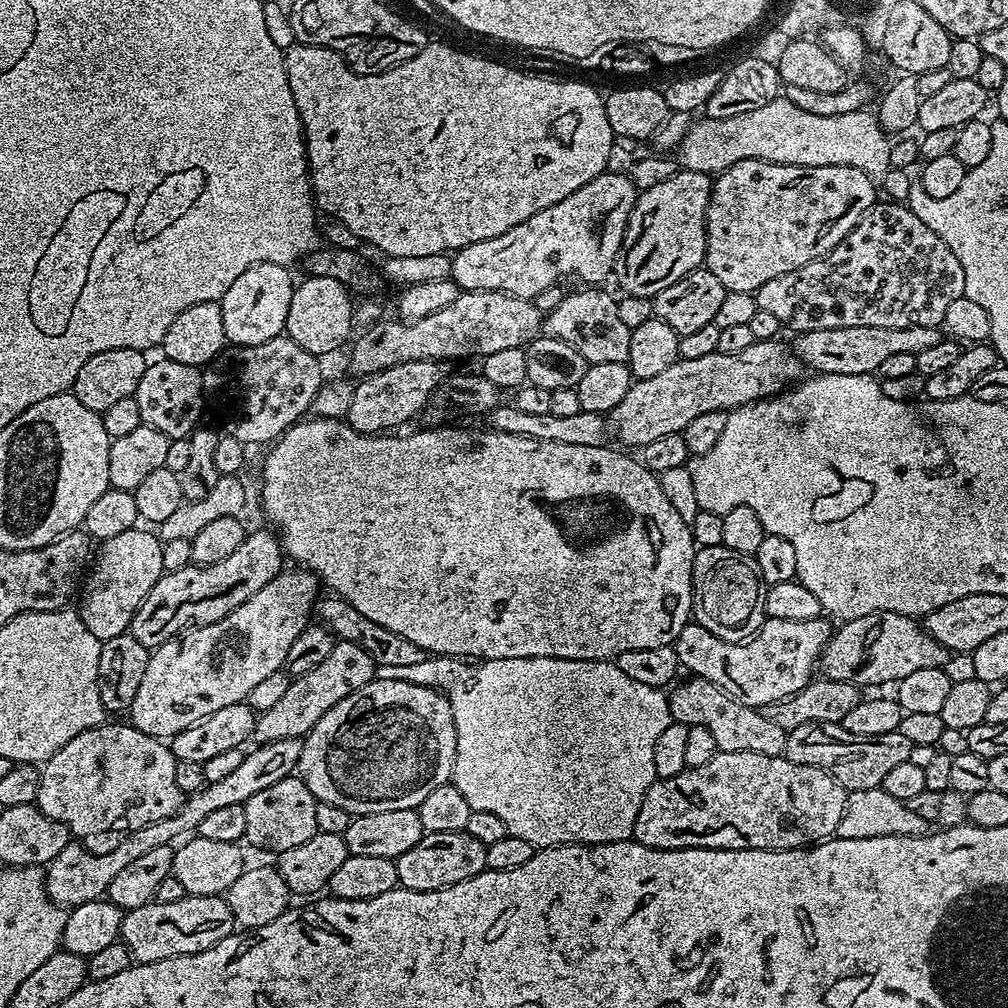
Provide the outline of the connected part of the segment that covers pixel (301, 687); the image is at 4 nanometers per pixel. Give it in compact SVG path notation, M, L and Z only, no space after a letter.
M342 640L336 643L334 650L330 650L330 658L325 658L319 666L314 666L306 674L295 677L289 683L286 695L281 698L270 710L259 713L256 718L256 725L252 731L252 740L257 745L278 742L282 738L299 739L308 735L308 731L342 698L354 694L354 690L362 690L370 681L377 679L378 666L366 654L366 650L360 644L349 640Z

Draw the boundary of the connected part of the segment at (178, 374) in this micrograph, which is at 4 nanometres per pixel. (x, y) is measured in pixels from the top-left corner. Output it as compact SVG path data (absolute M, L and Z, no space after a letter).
M157 358L156 361L153 359L149 363L148 369L142 374L142 382L138 382L135 398L144 423L154 430L162 430L162 434L166 434L169 441L191 436L201 423L200 415L204 408L206 412L201 369L163 358Z

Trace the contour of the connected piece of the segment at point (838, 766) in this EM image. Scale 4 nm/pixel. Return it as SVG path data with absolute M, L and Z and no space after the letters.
M843 723L803 724L789 731L784 755L795 764L809 764L826 770L848 792L857 792L881 787L889 770L909 760L912 746L910 738L906 738L906 734L899 730L890 734L878 734L874 738L862 738L862 734L850 734L850 730L846 730Z

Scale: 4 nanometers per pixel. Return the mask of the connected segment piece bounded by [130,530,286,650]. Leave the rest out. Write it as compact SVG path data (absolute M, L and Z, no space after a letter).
M275 531L252 532L245 535L242 546L213 564L188 564L182 570L164 572L145 600L138 605L133 616L130 634L150 650L167 640L175 640L185 630L195 626L201 628L218 622L230 614L246 598L258 594L266 582L270 582L286 568L286 553L280 537Z

